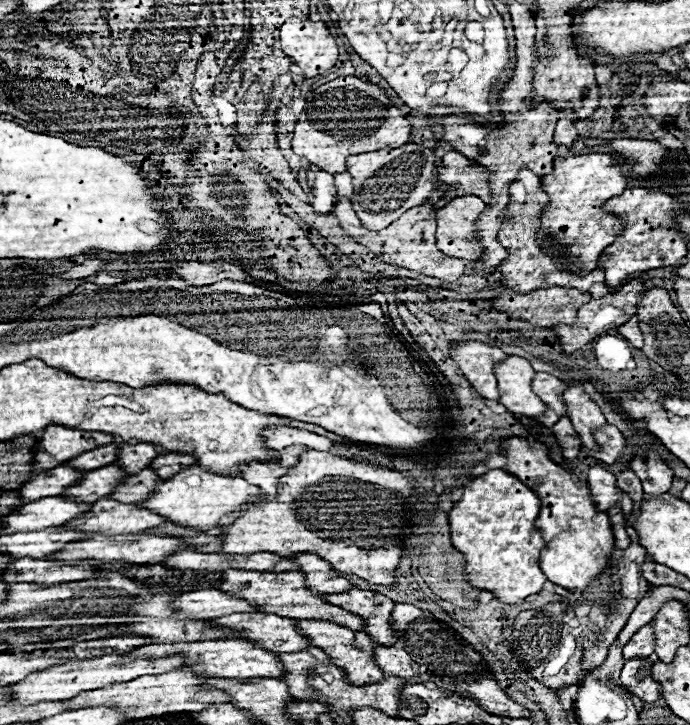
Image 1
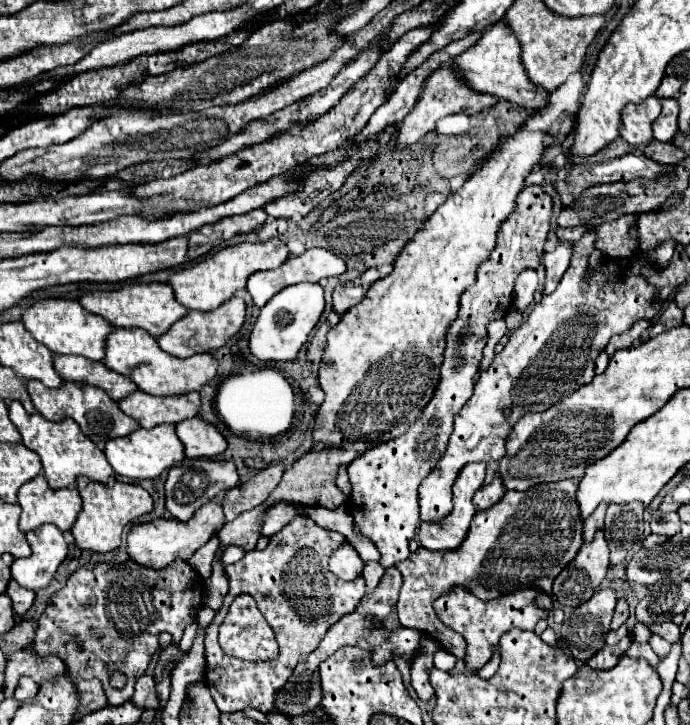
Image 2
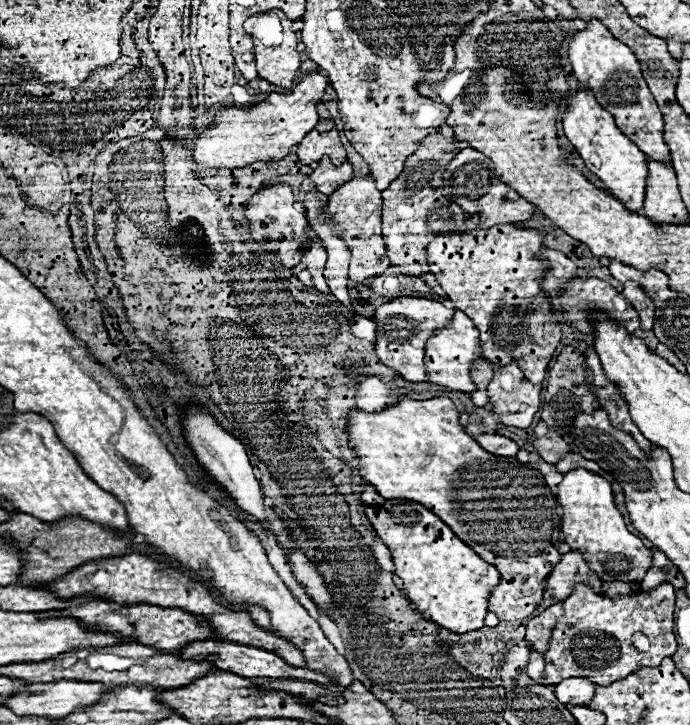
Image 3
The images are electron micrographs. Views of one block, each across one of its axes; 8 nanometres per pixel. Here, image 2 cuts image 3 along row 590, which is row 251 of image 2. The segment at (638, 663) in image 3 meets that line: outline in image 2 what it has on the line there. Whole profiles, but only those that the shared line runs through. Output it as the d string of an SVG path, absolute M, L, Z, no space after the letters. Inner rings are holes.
M590 228L578 242L572 244L572 260L570 268L562 276L558 288L542 296L542 300L534 306L534 310L528 314L526 324L522 324L518 330L512 332L508 344L504 346L502 354L496 354L492 366L488 370L480 372L480 378L474 386L472 398L464 404L464 408L454 416L454 432L450 436L446 454L440 458L436 468L430 472L430 476L420 484L420 520L422 522L440 522L444 520L450 510L450 494L452 494L452 484L458 478L458 472L470 464L470 462L484 462L488 464L490 460L500 460L504 458L506 452L506 438L508 432L514 428L514 424L528 412L542 412L550 408L552 404L560 402L562 398L570 396L574 390L578 390L584 384L590 384L594 378L594 362L598 354L606 348L608 340L614 334L626 332L636 320L654 320L660 314L662 302L658 298L656 288L648 282L648 278L642 274L644 266L662 270L670 264L670 258L674 254L674 240L666 240L664 244L658 244L656 250L632 256L632 258L604 258L598 266L590 268L588 258L594 252L594 242L596 234ZM510 408L512 416L504 418L502 410Z

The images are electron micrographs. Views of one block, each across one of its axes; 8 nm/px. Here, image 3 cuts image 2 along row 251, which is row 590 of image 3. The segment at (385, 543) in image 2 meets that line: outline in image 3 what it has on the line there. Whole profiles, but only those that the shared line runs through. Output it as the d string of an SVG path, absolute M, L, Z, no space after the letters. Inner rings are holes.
M450 398L400 400L396 406L374 414L354 410L350 414L348 434L354 442L352 448L360 458L360 476L372 484L380 496L388 500L406 498L422 504L440 520L444 520L460 536L460 540L484 556L484 560L496 564L502 578L492 590L488 602L490 612L494 612L500 620L516 622L524 620L538 608L546 578L552 572L552 566L556 566L562 558L558 552L558 502L538 470L518 462L516 458L500 458L486 452L470 434L464 432L464 426L460 424L460 412ZM508 492L510 496L516 496L516 502L508 502Z

